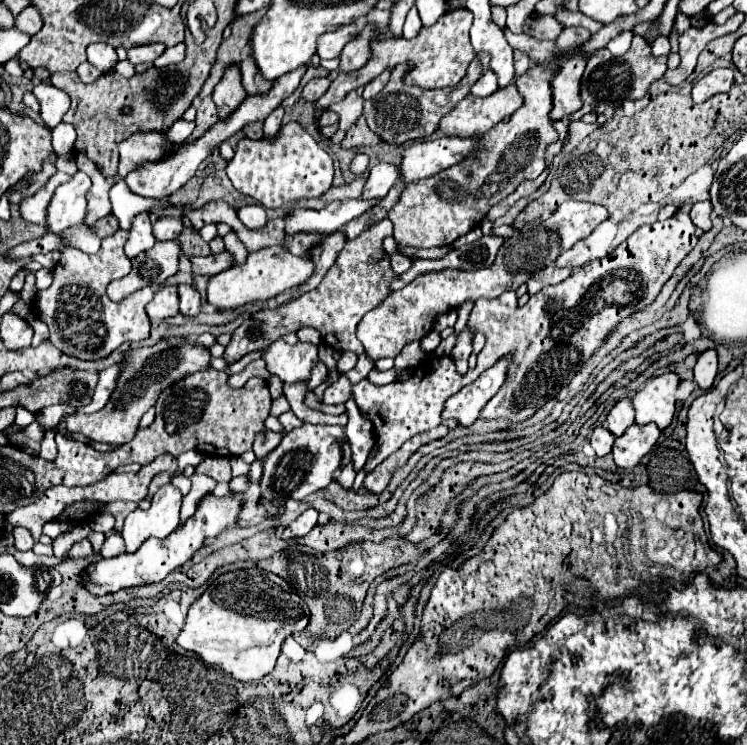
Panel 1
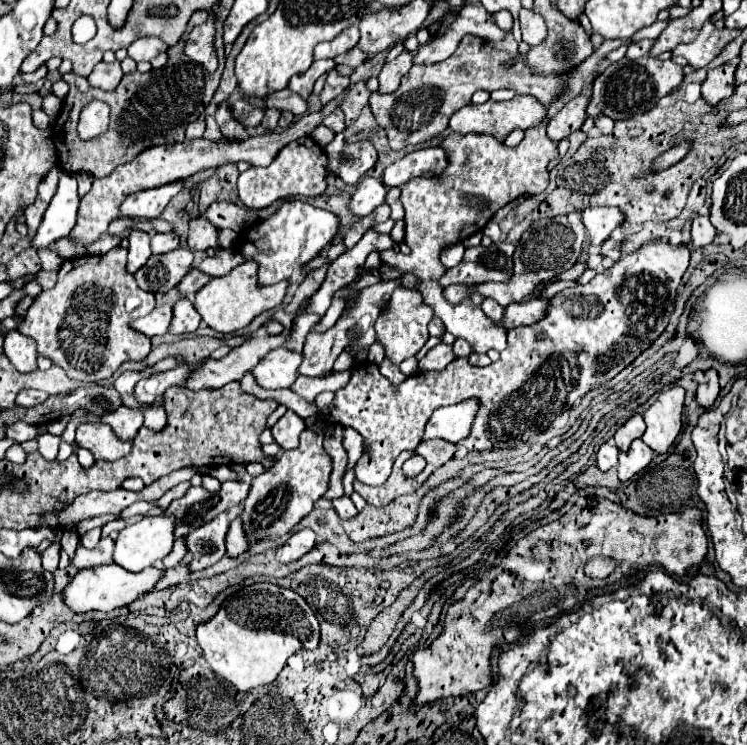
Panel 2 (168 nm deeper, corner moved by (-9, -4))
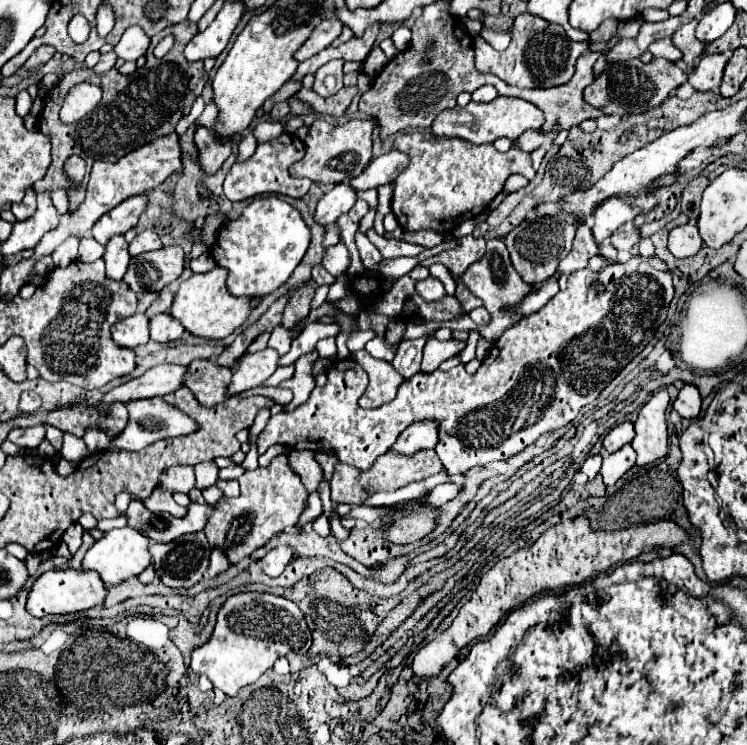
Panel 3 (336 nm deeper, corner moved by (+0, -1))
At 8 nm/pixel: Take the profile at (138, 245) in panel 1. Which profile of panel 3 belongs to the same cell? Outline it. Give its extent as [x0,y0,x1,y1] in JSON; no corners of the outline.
[104,235,130,281]

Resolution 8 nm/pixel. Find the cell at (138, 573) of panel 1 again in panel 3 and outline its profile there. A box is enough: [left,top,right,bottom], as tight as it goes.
[26,569,106,619]

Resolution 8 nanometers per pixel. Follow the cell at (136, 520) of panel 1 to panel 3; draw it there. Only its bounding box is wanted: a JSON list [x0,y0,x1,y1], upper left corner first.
[82,527,152,587]

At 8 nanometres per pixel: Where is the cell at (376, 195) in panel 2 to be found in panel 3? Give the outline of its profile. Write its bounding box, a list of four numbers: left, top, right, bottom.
[314,183,356,227]

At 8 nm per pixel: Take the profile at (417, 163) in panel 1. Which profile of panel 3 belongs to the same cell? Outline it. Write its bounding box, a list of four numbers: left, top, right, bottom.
[350,151,408,191]

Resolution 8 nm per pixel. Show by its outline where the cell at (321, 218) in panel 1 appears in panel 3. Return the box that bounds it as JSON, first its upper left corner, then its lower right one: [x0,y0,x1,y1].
[210,197,310,299]

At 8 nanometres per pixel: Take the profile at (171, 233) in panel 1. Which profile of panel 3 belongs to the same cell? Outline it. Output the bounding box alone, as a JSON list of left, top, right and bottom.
[128,231,162,257]

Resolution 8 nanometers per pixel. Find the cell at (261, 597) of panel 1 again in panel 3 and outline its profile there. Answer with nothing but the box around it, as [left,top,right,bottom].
[190,593,312,697]

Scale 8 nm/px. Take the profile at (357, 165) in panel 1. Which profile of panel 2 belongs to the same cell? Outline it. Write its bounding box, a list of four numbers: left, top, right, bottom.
[325,133,377,184]

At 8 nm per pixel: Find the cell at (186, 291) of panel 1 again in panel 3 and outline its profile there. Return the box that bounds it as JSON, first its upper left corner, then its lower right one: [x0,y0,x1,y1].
[150,313,184,343]

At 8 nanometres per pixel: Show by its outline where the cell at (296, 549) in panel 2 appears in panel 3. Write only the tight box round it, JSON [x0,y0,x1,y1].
[260,545,292,577]

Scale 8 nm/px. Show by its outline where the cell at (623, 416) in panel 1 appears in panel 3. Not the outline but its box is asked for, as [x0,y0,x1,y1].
[604,421,634,453]

